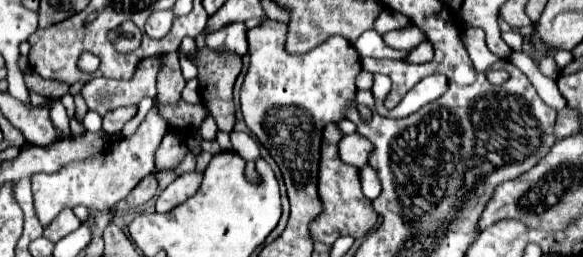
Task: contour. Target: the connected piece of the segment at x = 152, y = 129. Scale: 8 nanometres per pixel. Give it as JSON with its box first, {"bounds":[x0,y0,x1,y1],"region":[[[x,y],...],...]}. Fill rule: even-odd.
{"bounds":[31,107,167,225],"region":[[[151,107],[131,137],[109,137],[97,157],[71,161],[57,173],[35,173],[31,177],[31,191],[39,221],[47,225],[47,221],[53,221],[61,209],[77,205],[87,209],[111,209],[117,201],[125,199],[127,193],[131,193],[145,175],[155,169],[155,151],[165,133],[167,121],[157,113],[157,107]]]}

